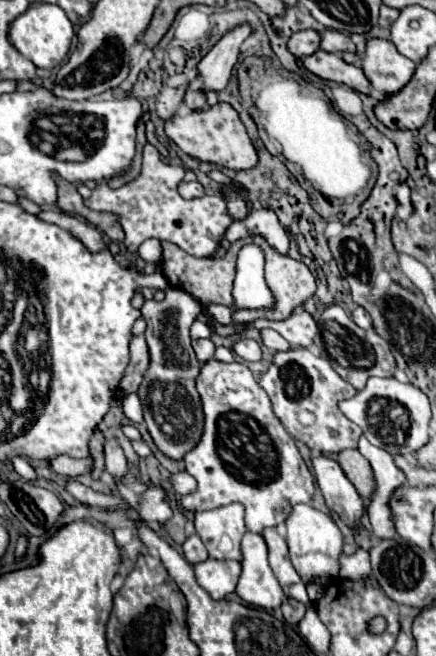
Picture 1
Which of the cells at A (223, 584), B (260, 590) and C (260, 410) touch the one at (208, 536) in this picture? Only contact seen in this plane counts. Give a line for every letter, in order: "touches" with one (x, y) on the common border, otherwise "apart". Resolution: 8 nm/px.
A: touches (224, 560)
B: touches (240, 546)
C: touches (227, 504)

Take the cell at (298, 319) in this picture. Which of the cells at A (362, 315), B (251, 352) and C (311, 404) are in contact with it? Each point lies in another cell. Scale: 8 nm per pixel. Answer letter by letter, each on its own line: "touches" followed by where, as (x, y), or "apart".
A: apart
B: apart
C: touches (300, 347)

